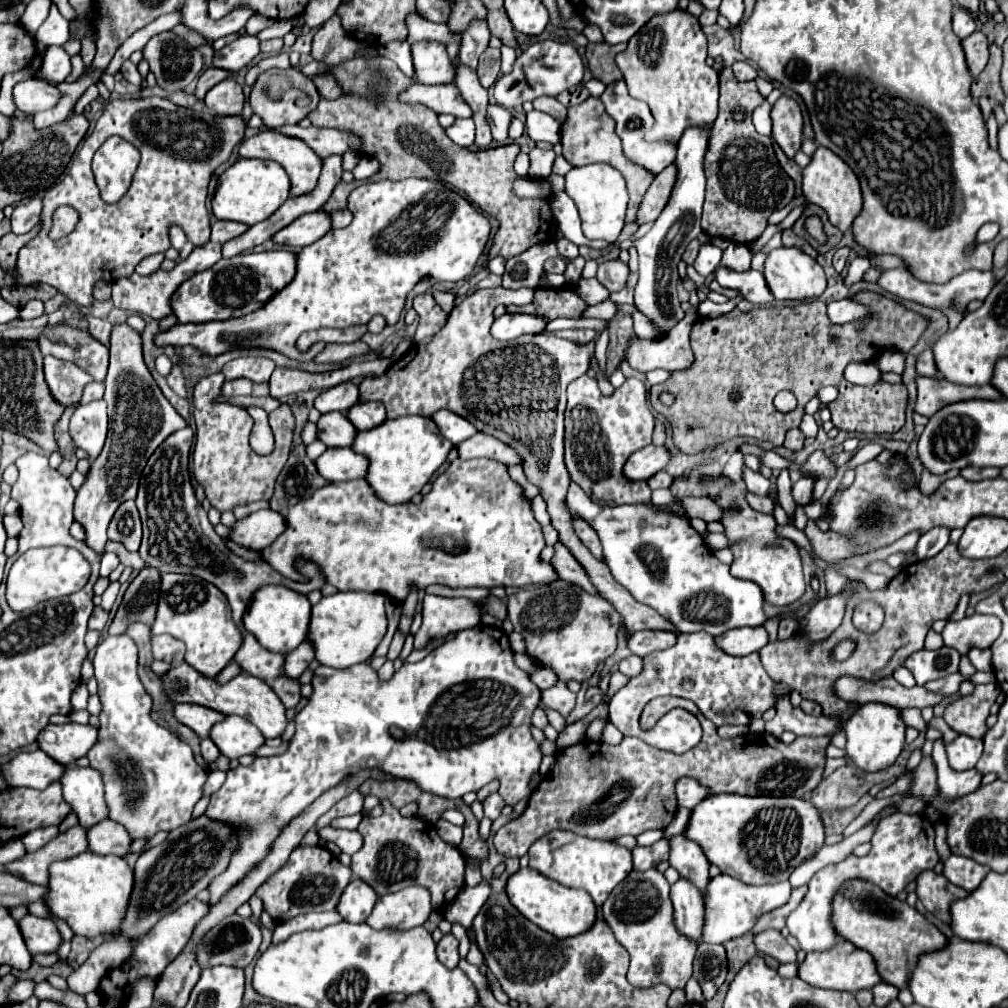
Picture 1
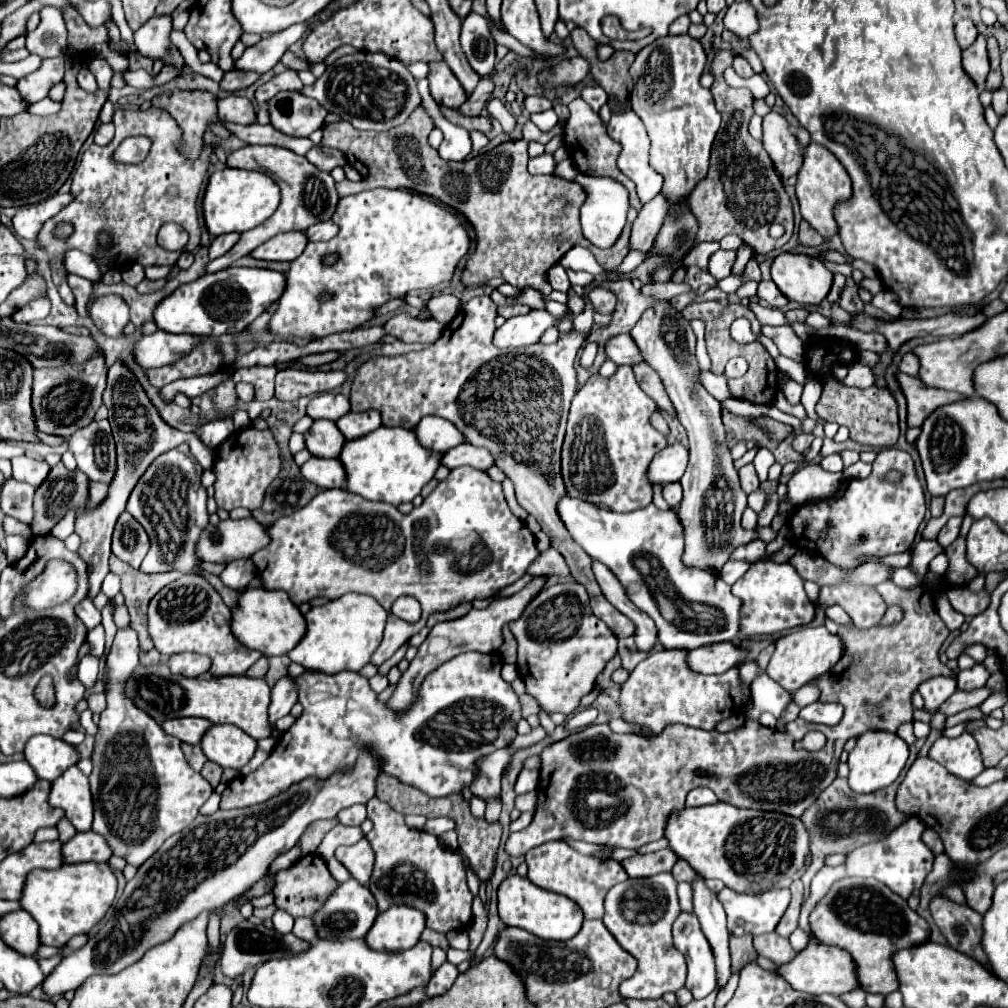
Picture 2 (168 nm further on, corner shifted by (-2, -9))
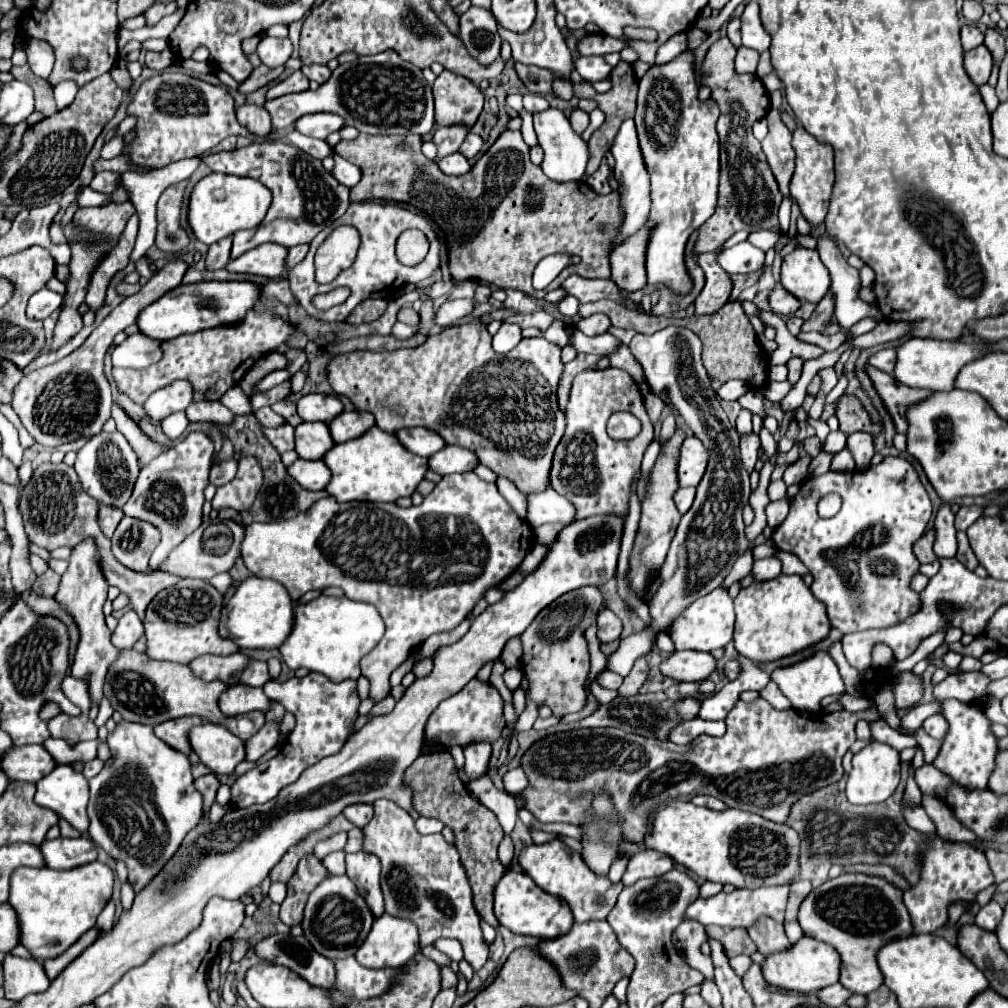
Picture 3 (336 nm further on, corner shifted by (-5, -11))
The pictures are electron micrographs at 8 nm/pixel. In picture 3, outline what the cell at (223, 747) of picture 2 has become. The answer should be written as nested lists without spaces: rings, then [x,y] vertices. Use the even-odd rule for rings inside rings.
[[[206,722],[190,728],[188,742],[202,764],[218,774],[234,772],[236,764],[246,756],[244,742],[222,724]]]

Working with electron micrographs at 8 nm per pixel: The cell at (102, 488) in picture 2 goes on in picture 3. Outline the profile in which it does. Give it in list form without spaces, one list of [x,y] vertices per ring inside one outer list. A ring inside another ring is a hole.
[[[100,506],[100,516],[98,516],[98,522],[100,522],[100,528],[102,532],[110,538],[118,526],[118,522],[122,520],[122,510],[120,508],[112,508],[112,506]]]

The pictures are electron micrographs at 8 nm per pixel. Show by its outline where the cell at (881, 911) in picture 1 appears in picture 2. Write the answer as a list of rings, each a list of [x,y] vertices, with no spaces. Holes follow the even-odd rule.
[[[843,878],[831,886],[823,900],[811,912],[811,930],[823,944],[847,950],[857,962],[857,978],[865,992],[883,994],[899,990],[895,978],[895,952],[913,948],[929,940],[929,924],[875,878]]]

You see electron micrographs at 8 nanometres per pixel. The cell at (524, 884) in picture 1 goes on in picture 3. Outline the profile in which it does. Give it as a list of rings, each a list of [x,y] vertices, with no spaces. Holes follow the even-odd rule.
[[[508,870],[500,882],[494,886],[494,914],[502,926],[506,926],[514,934],[524,936],[536,936],[536,938],[558,938],[562,934],[568,934],[574,918],[570,914],[570,908],[566,902],[562,902],[558,896],[546,894],[542,888],[538,888],[532,878],[524,872],[512,872]]]

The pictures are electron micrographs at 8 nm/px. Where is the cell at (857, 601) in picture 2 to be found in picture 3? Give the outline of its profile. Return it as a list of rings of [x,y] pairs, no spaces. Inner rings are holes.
[[[888,456],[888,458],[882,460],[882,464],[870,466],[866,472],[858,472],[858,470],[856,470],[856,472],[832,472],[832,470],[828,470],[828,472],[824,472],[824,474],[820,474],[820,476],[810,476],[810,478],[806,478],[806,480],[800,484],[800,490],[798,490],[798,492],[794,494],[794,498],[792,498],[788,518],[774,530],[772,542],[774,542],[774,546],[776,546],[778,550],[796,554],[798,560],[810,570],[810,574],[812,574],[812,578],[814,578],[812,588],[810,588],[812,594],[814,594],[820,602],[824,602],[824,604],[828,606],[828,618],[830,618],[832,626],[838,628],[842,634],[850,634],[850,632],[862,632],[862,630],[870,630],[870,628],[894,626],[894,624],[906,620],[908,616],[912,616],[914,612],[920,610],[922,600],[920,600],[918,592],[914,592],[914,590],[910,588],[910,580],[912,580],[914,574],[918,574],[918,568],[920,568],[920,562],[916,560],[916,556],[914,556],[914,552],[912,552],[912,546],[914,546],[914,542],[926,532],[926,526],[928,526],[928,522],[930,522],[930,516],[932,516],[932,502],[930,502],[924,486],[920,484],[918,474],[916,474],[916,470],[912,468],[912,464],[910,464],[908,460],[904,460],[904,458]],[[830,492],[836,492],[836,494],[842,496],[842,508],[840,508],[840,512],[838,512],[834,518],[824,520],[824,518],[818,516],[816,506],[818,506],[818,500],[820,500],[824,494],[830,494]]]

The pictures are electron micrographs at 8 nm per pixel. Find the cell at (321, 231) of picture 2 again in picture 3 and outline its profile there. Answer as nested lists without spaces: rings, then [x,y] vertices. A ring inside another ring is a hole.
[[[300,244],[300,246],[294,246],[288,250],[288,256],[286,256],[286,268],[284,272],[280,274],[280,278],[288,278],[288,272],[304,258],[304,254],[308,252],[308,246],[306,244]]]

